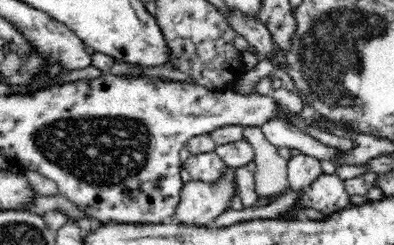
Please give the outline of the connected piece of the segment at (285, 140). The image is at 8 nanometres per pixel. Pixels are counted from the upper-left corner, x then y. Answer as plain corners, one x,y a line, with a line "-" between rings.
271,119
260,128
268,141
276,148
297,149
302,155
313,157
314,159
327,160
339,163
343,152
335,147
324,145
321,141
307,134
292,123
282,121
282,119

